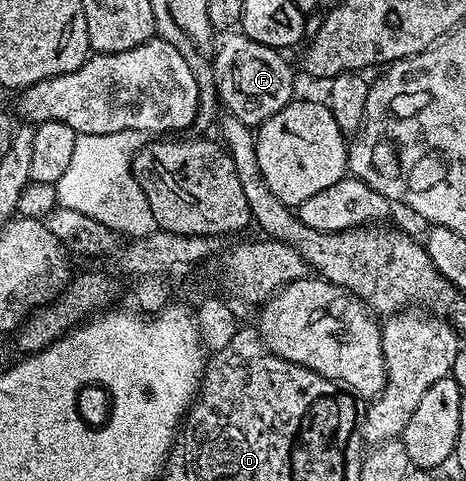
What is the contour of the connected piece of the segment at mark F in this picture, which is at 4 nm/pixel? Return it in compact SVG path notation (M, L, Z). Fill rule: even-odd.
M232 32L220 47L217 45L216 59L211 59L212 76L216 79L216 96L223 109L229 114L238 116L242 124L259 128L288 103L293 101L292 66L284 59L281 51L266 44L250 40L243 32Z

